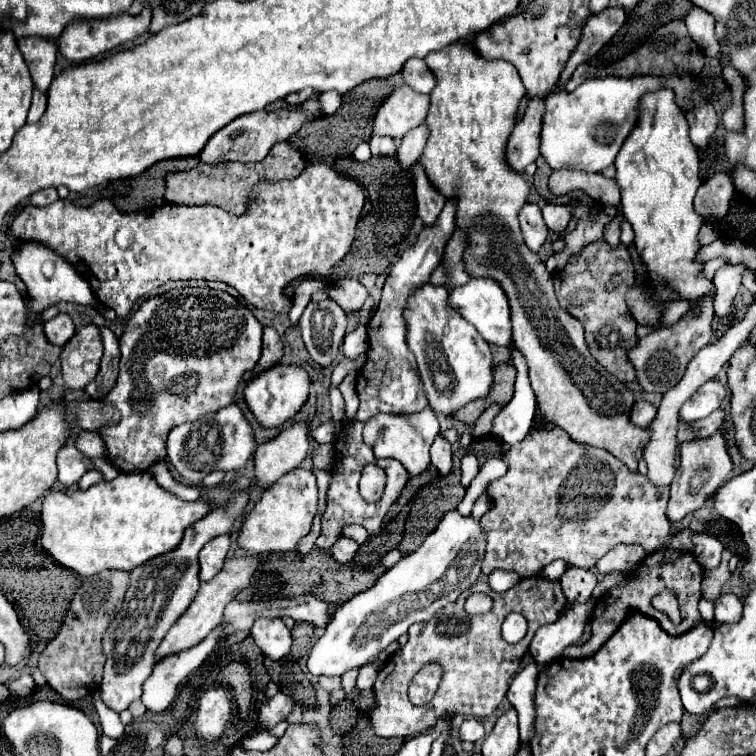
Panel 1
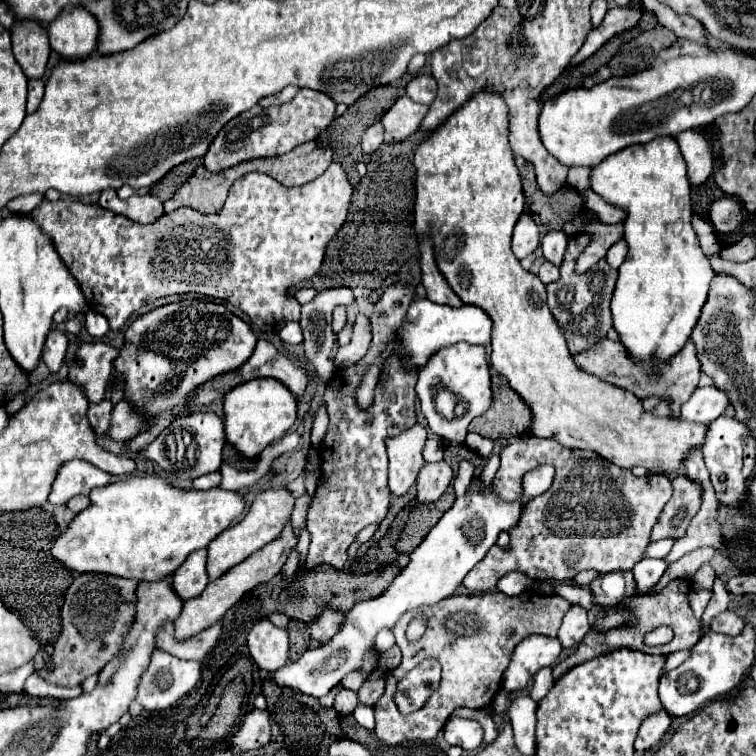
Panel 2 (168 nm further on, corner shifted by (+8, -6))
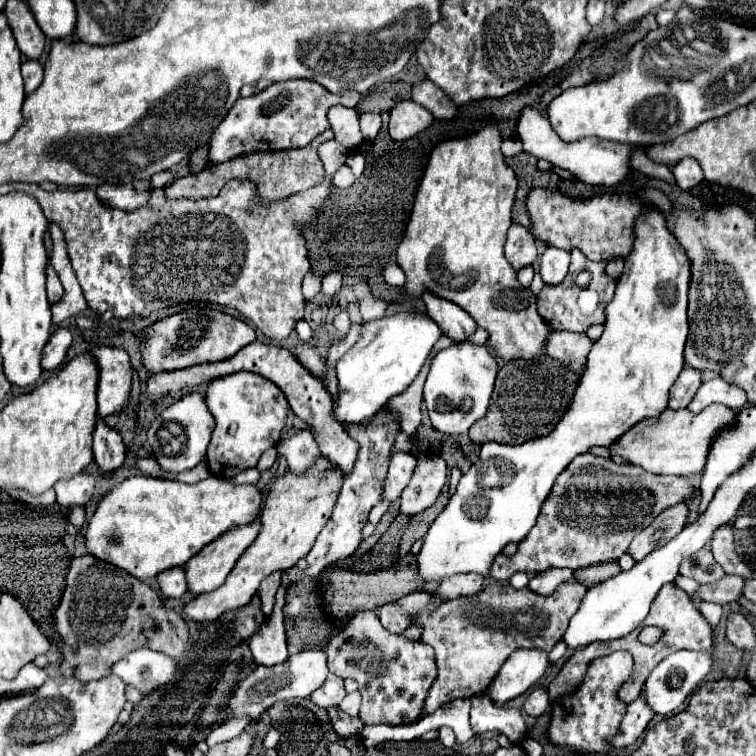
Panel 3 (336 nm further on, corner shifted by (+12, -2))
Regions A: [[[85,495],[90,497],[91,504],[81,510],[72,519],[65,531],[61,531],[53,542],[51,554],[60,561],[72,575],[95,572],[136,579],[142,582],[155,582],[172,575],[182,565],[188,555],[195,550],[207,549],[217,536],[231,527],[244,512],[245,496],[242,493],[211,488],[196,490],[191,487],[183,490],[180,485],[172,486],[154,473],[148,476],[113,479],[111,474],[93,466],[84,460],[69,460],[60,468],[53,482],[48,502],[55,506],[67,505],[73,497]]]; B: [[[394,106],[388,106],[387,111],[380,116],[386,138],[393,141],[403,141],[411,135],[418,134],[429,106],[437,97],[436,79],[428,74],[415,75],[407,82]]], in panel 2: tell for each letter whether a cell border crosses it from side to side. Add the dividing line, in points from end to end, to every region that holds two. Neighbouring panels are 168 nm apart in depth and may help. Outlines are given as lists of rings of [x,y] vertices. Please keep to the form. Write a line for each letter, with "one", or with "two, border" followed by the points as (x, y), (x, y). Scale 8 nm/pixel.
A: two, border (112, 478), (107, 484), (93, 488), (89, 496)
B: two, border (402, 93), (414, 101), (428, 106)

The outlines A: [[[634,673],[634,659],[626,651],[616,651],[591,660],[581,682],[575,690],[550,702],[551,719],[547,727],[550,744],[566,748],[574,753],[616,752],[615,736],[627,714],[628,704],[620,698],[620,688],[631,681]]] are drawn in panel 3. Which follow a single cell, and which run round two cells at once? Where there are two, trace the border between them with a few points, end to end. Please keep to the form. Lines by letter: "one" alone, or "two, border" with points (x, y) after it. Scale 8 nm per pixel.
A: one

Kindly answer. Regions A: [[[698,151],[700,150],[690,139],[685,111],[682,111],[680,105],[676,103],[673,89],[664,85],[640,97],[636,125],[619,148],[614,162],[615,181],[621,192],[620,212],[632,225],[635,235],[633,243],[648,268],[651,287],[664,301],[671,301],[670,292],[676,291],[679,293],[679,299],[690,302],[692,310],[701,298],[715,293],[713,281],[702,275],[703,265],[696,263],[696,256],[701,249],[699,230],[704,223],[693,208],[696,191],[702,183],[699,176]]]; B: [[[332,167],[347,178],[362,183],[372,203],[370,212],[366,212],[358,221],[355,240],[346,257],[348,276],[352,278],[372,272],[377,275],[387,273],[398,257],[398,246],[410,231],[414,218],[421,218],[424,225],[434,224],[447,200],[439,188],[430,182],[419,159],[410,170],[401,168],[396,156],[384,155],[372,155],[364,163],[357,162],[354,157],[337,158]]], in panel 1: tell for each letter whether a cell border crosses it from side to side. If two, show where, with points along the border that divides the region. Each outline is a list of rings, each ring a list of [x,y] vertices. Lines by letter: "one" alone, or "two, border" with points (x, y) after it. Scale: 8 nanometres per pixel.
A: one
B: two, border (410, 170), (413, 193), (417, 215)

